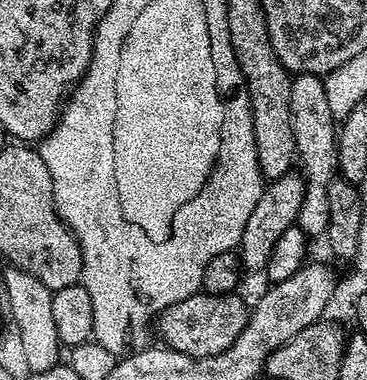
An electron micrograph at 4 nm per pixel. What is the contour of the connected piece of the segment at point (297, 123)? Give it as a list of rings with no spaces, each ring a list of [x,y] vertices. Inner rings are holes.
[[[296,74],[291,77],[291,124],[295,138],[296,162],[300,167],[300,173],[306,180],[304,200],[300,204],[297,226],[307,236],[325,235],[330,221],[328,220],[328,184],[338,174],[338,140],[339,123],[332,116],[332,107],[328,104],[328,95],[324,92],[322,78],[317,74]]]

